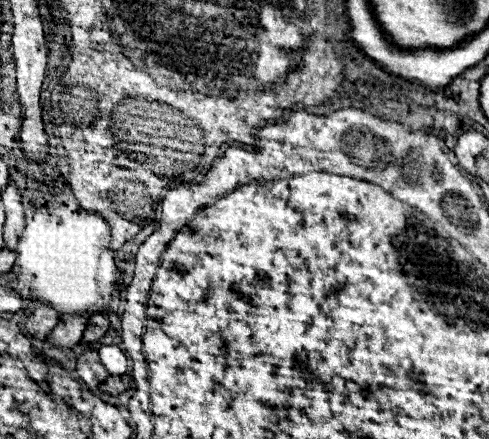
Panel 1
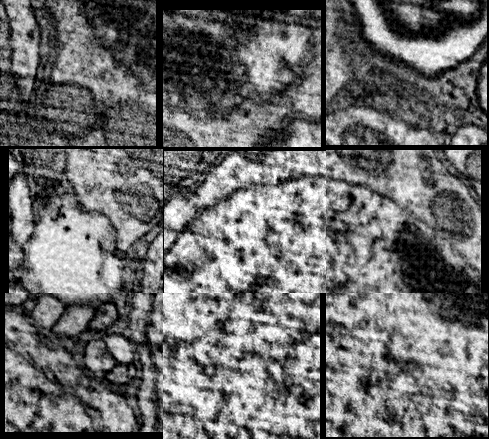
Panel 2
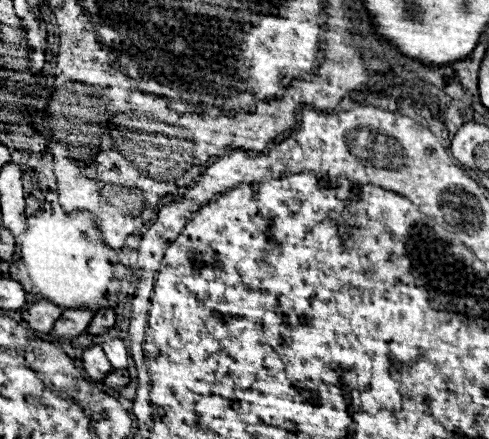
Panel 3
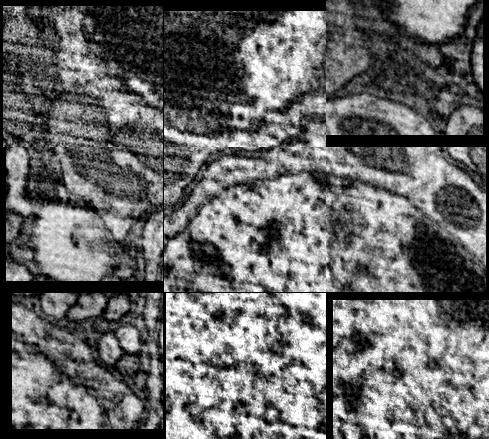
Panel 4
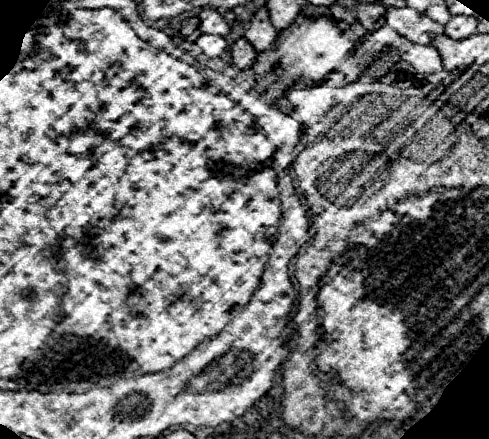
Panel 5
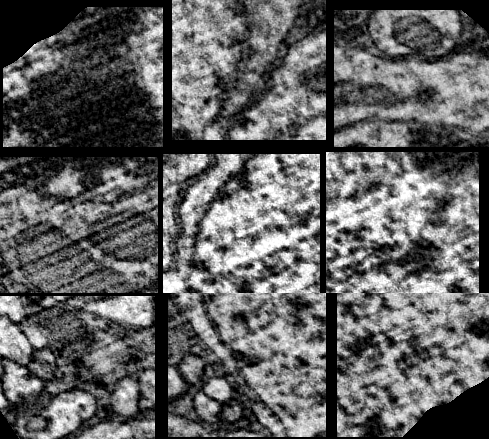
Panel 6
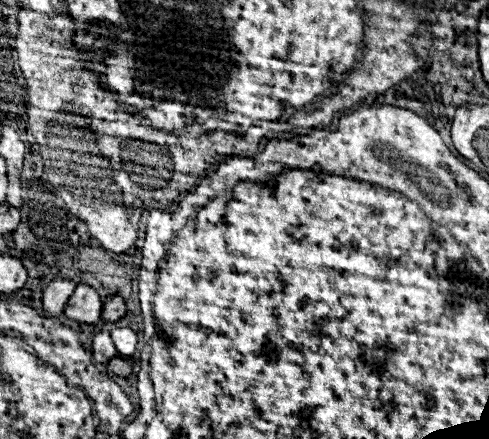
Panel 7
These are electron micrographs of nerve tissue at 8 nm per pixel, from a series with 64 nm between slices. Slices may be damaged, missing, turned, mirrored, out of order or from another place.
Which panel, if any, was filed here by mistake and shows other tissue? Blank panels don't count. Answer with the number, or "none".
none

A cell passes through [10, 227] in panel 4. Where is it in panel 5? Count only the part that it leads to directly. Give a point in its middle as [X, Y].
[372, 17]

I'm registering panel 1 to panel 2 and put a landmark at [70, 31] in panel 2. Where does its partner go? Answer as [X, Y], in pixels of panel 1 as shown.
[77, 31]

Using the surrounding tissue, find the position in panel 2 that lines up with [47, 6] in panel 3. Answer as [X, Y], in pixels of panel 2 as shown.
[40, 6]

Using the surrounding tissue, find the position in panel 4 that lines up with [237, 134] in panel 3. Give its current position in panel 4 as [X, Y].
[237, 145]

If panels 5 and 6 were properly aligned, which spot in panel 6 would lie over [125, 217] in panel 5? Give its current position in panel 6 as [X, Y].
[345, 270]

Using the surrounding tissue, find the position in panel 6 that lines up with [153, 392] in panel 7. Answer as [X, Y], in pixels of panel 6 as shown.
[272, 411]

